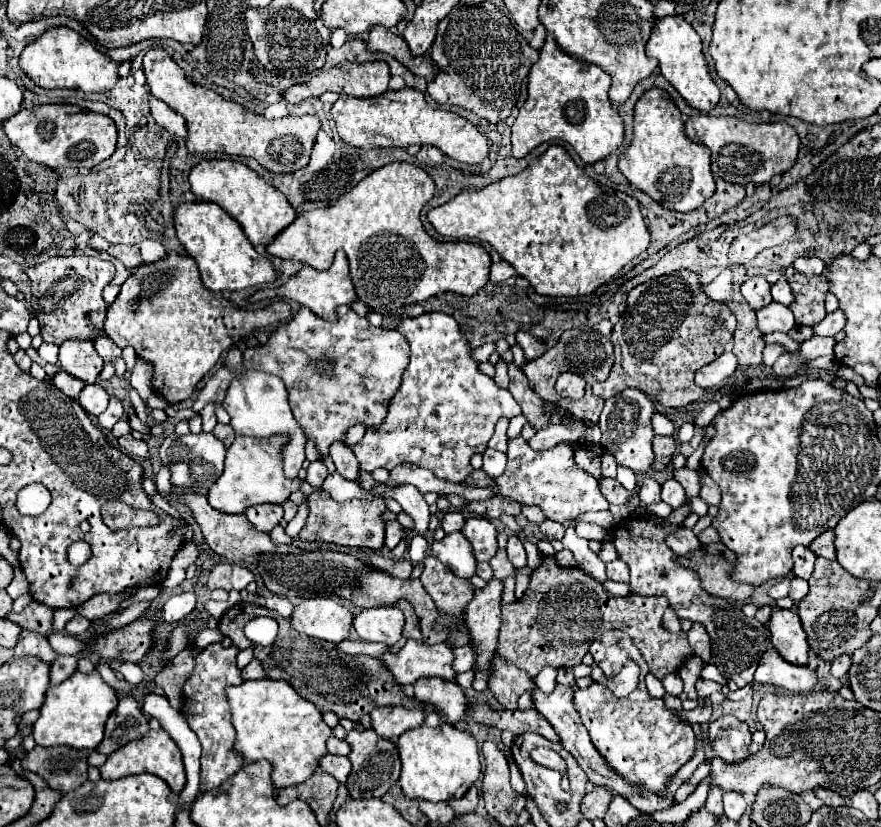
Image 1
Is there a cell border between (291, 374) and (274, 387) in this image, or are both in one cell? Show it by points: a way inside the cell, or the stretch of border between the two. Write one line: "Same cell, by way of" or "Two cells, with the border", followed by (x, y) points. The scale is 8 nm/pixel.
Two cells, with the border (243, 354), (243, 365), (245, 365), (247, 369), (261, 370), (262, 372), (267, 372), (279, 376), (284, 381), (285, 385)

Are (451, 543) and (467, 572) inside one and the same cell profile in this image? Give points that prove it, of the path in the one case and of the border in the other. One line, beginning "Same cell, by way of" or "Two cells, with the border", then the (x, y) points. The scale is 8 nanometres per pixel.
Same cell, by way of (457, 558)

